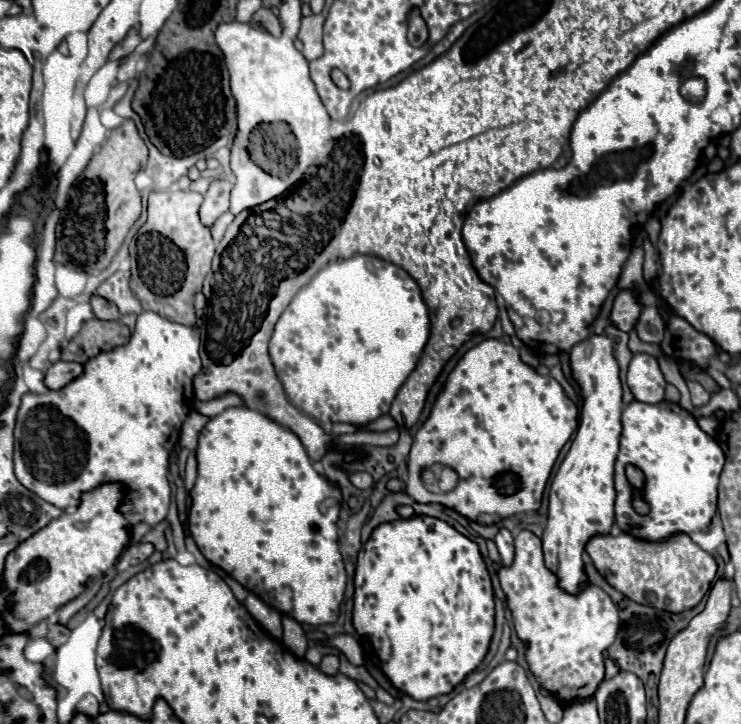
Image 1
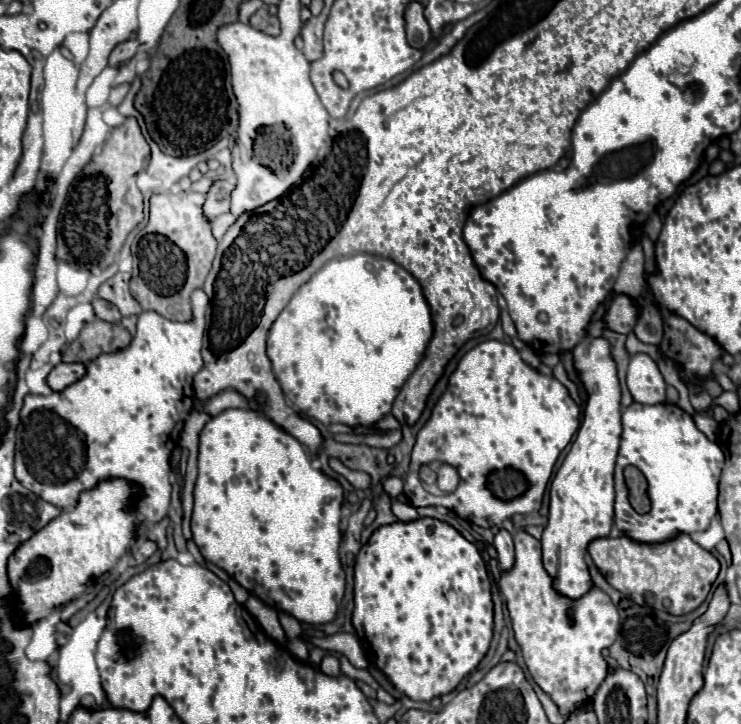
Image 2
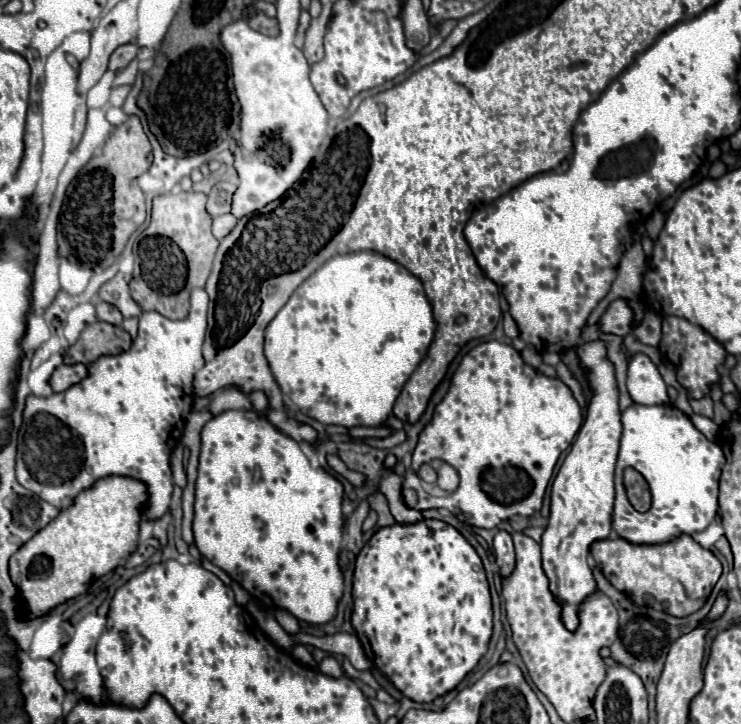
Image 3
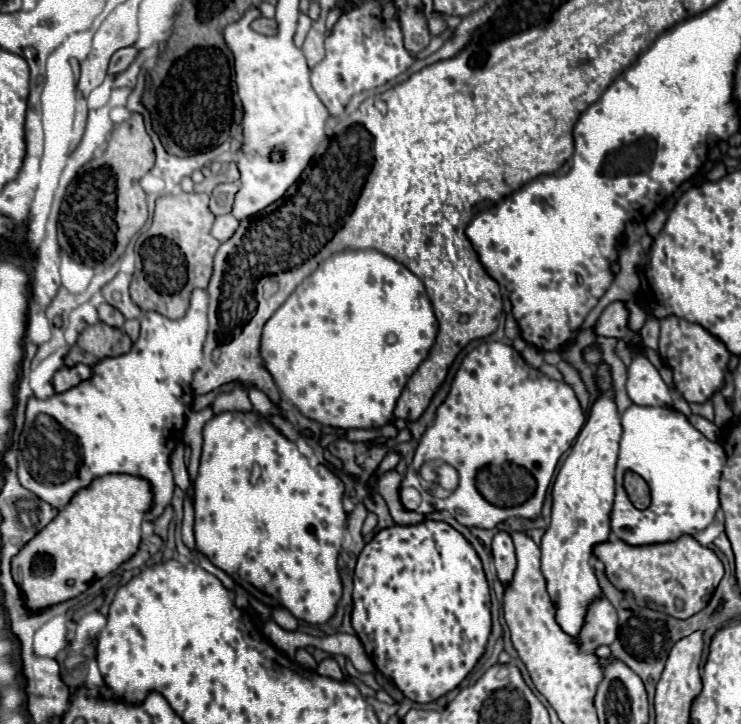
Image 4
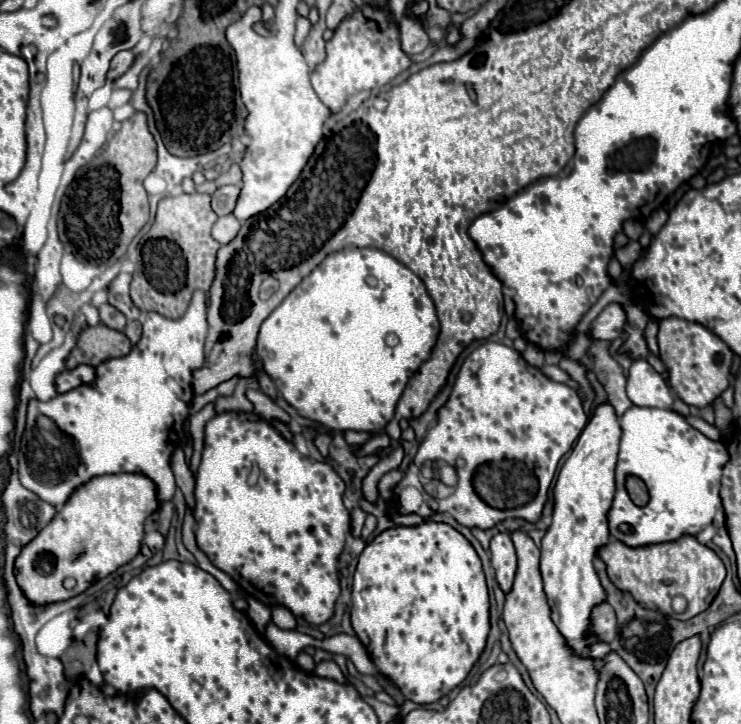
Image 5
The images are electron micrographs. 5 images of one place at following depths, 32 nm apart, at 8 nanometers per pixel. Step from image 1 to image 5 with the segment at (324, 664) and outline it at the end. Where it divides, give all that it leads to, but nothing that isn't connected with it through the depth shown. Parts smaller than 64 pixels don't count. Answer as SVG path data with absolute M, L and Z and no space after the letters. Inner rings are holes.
M330 660L330 662L320 662L320 664L316 664L314 674L316 674L316 676L322 676L322 678L336 680L336 682L340 682L340 684L346 684L346 678L344 678L342 670L340 670L338 664L332 662L332 660Z

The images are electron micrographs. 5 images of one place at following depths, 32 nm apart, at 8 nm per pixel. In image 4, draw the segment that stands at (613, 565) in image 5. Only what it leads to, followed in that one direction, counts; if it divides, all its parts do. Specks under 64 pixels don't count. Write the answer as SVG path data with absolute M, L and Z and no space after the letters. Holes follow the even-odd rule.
M680 536L674 542L650 546L628 546L622 540L604 542L594 548L594 556L604 562L606 576L618 590L632 592L636 602L642 604L644 600L648 606L660 606L662 612L682 620L704 610L720 580L724 578L724 566L720 558L692 536ZM674 598L684 600L684 610L674 608Z

